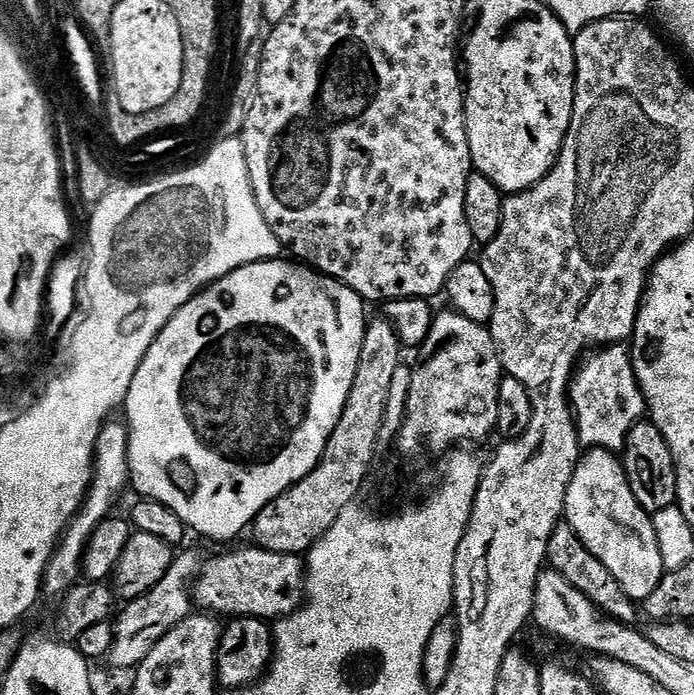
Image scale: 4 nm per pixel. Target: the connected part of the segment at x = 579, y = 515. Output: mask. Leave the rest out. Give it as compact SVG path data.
M590 448L581 455L574 470L574 478L570 480L570 490L566 492L564 520L574 530L574 534L582 538L582 546L586 546L586 550L590 550L590 554L594 554L594 558L598 558L598 562L602 562L602 566L606 566L606 570L610 570L610 574L618 578L631 600L643 602L650 598L650 594L654 594L658 582L665 574L662 550L658 550L652 517L638 502L638 498L634 498L634 490L630 490L628 475L617 453Z

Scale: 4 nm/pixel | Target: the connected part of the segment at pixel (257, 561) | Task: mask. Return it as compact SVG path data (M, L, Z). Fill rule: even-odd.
M259 546L224 552L203 565L194 585L197 609L220 618L253 616L275 622L293 616L306 599L306 564L299 555L271 552Z

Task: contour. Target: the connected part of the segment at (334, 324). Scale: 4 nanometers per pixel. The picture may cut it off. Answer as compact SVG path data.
M284 258L259 260L226 274L215 284L208 285L204 291L196 293L173 314L168 325L160 331L146 358L142 358L138 374L134 374L134 382L130 382L126 401L126 423L131 491L136 491L137 497L170 506L170 510L174 510L174 514L182 518L185 529L192 531L193 528L198 535L205 536L208 540L234 539L247 524L249 527L255 521L256 515L267 504L271 504L284 491L294 487L302 478L306 478L306 474L315 470L320 459L324 457L328 439L334 434L334 428L342 418L342 410L354 386L354 376L358 374L366 327L366 302L342 281L333 280L303 263L291 263L287 264Z

